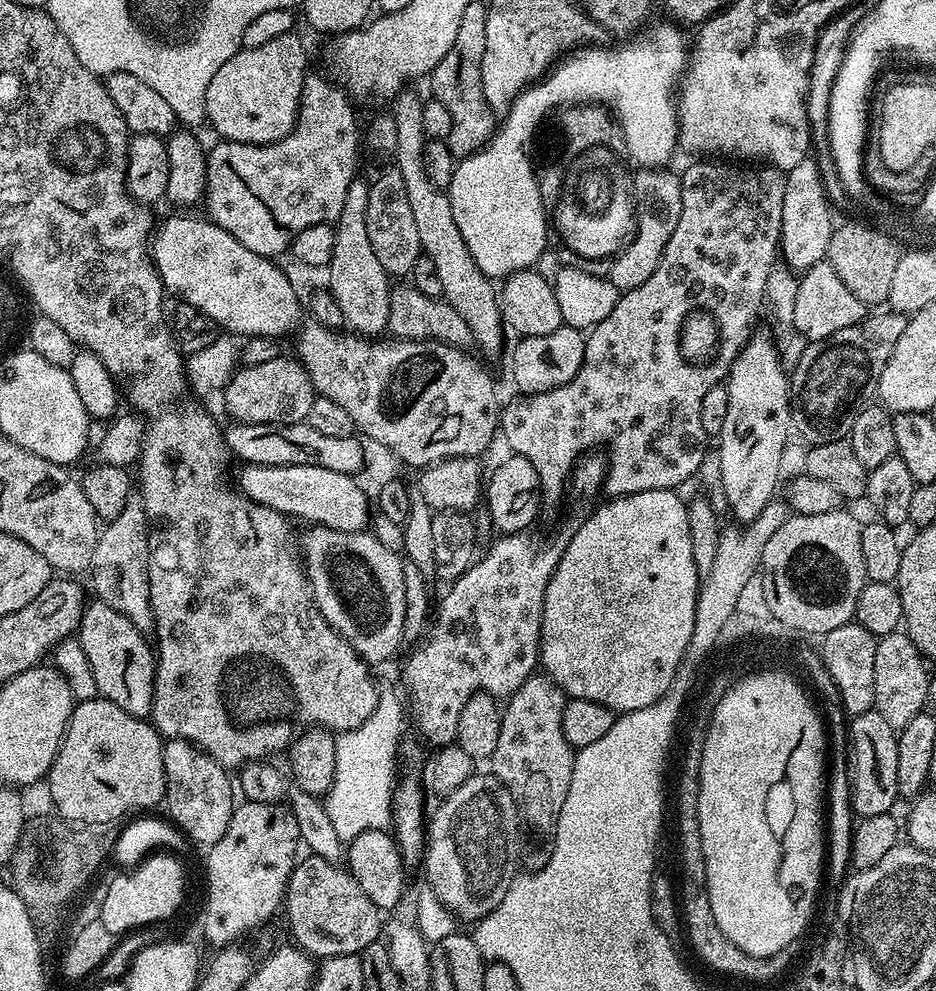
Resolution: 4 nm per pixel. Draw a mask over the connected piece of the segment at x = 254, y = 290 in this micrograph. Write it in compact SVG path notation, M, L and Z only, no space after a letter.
M172 216L169 220L159 221L150 241L152 260L156 264L156 273L164 284L165 293L172 292L177 301L202 310L212 319L213 325L236 338L250 336L275 336L285 338L305 318L306 312L300 309L300 296L288 276L276 265L275 259L254 254L254 250L246 250L234 234L222 230L207 218L199 220L196 216Z

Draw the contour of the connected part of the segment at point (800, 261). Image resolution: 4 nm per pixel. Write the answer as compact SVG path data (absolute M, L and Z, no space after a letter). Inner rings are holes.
M815 159L798 162L785 175L786 195L782 198L782 230L779 255L797 274L802 274L819 260L825 259L834 227L834 209L828 203L828 195L822 186L822 174Z

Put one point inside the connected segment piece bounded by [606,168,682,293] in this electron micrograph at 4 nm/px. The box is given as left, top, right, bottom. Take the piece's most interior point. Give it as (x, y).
(657, 195)

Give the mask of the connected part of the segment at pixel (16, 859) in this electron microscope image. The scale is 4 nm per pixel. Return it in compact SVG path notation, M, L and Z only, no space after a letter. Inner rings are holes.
M42 816L25 823L18 846L8 864L12 874L10 883L18 898L21 898L32 924L42 932L57 922L72 896L95 874L102 862L109 859L118 837L128 823L126 818L114 818L109 822L73 824L64 817L53 817Z

